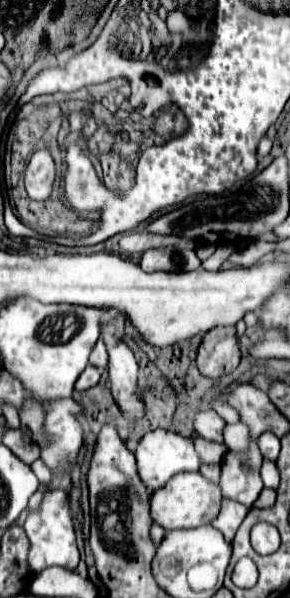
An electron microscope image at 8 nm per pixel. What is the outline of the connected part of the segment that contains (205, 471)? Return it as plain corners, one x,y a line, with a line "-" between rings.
203,464
200,468
200,473
209,480
213,480
214,483
219,483
221,475
220,464

